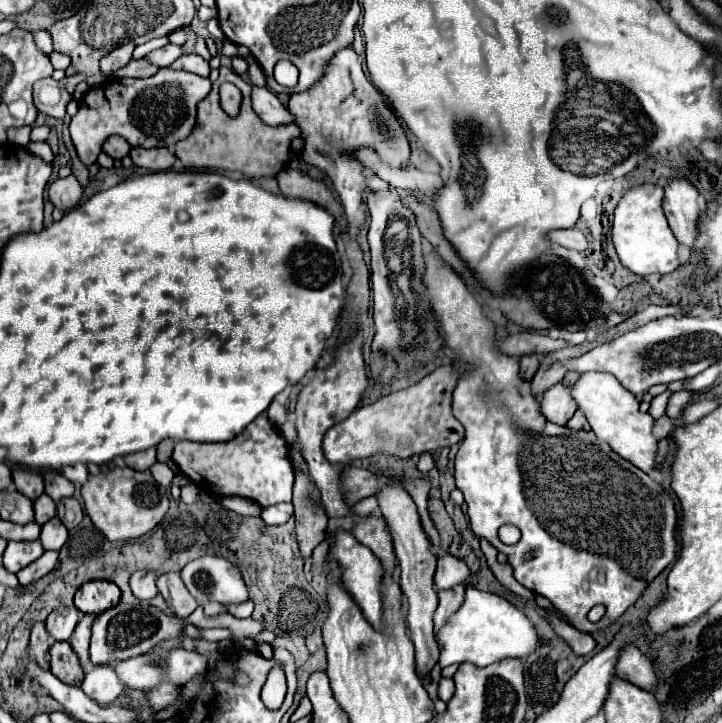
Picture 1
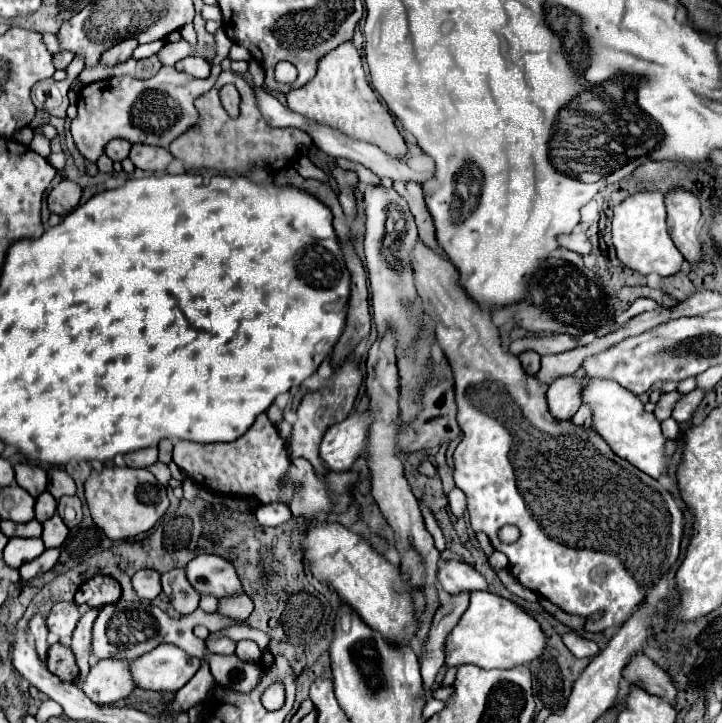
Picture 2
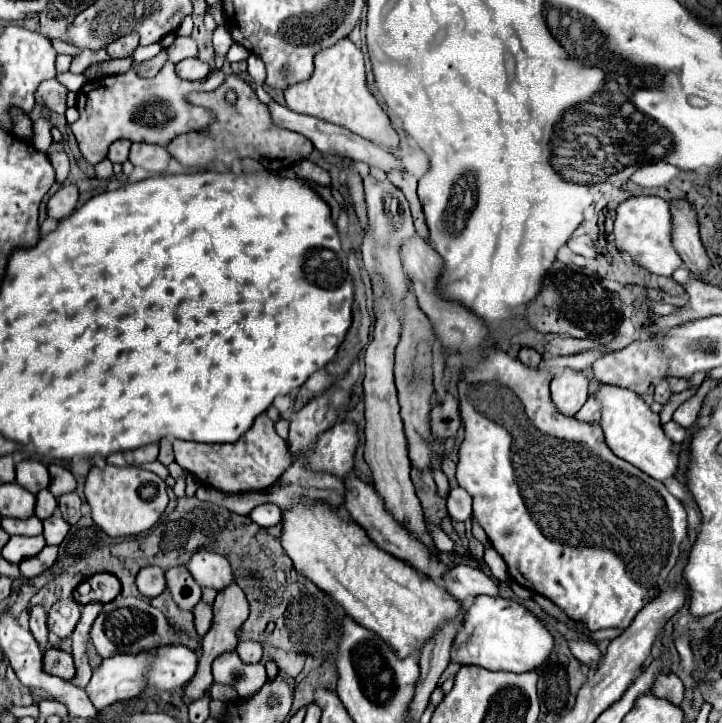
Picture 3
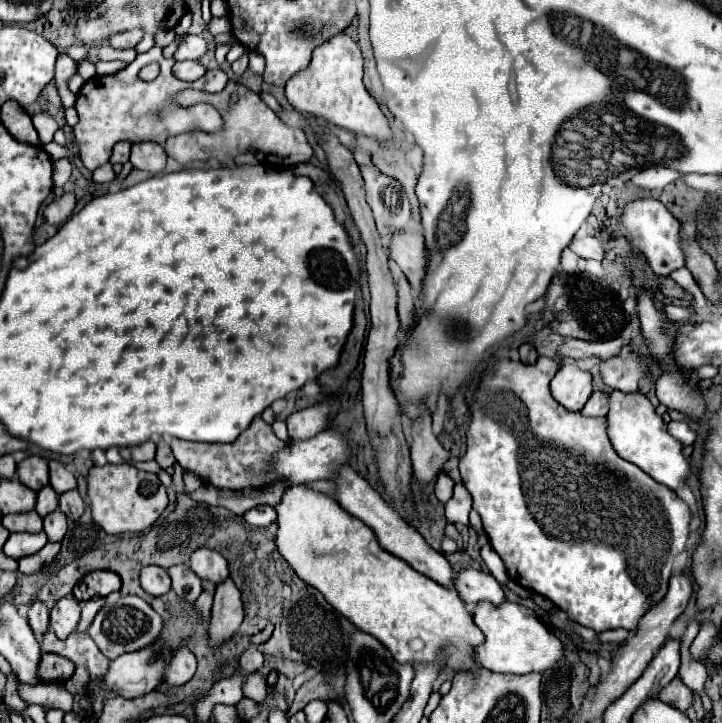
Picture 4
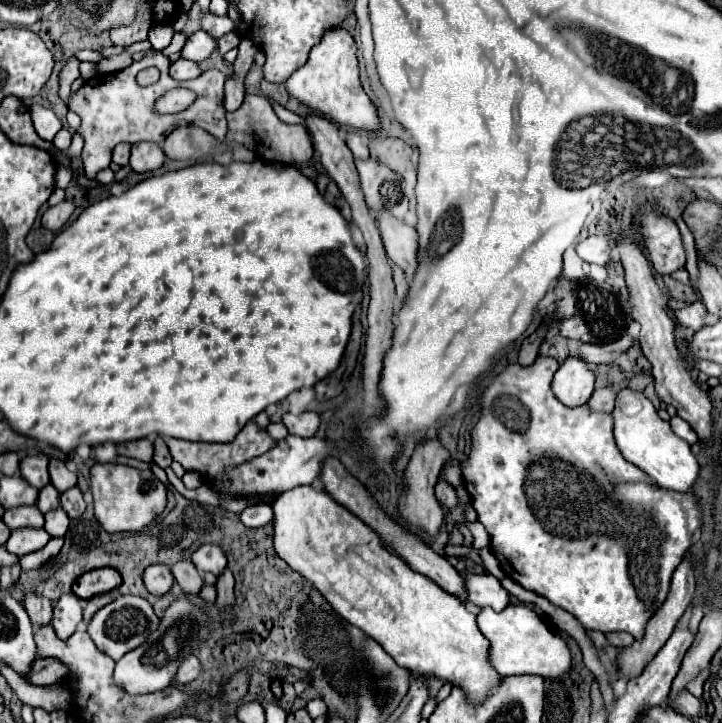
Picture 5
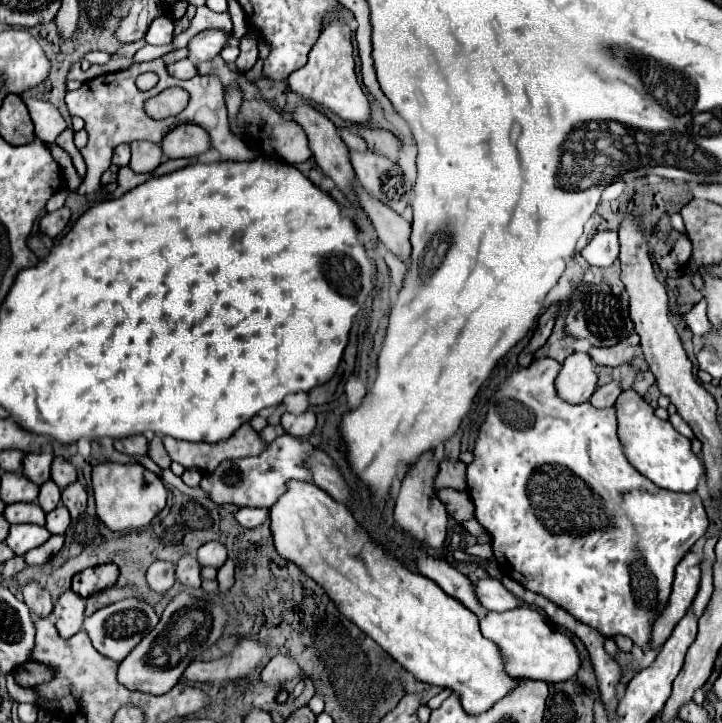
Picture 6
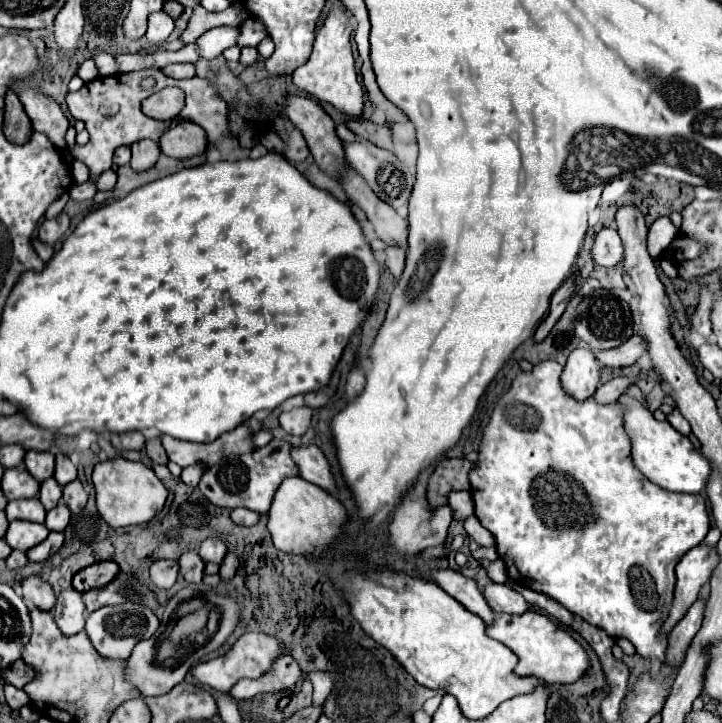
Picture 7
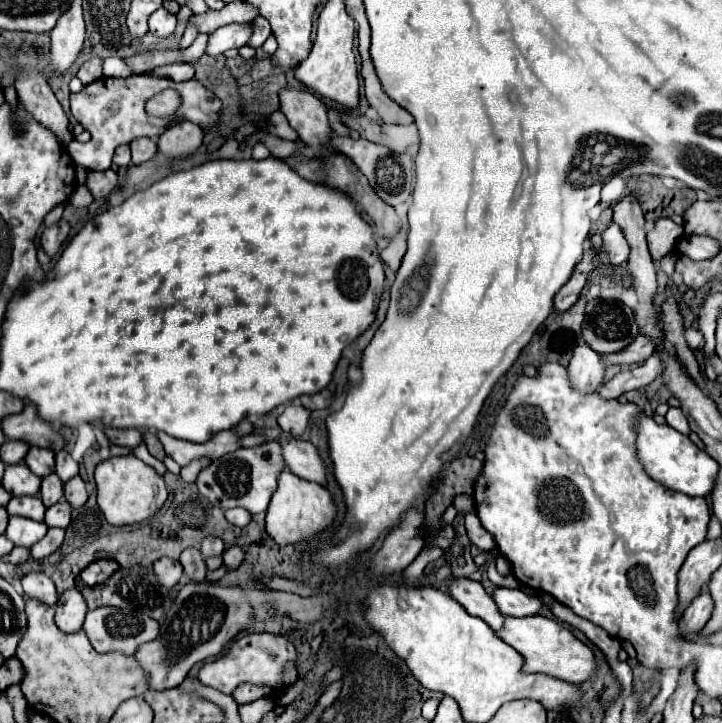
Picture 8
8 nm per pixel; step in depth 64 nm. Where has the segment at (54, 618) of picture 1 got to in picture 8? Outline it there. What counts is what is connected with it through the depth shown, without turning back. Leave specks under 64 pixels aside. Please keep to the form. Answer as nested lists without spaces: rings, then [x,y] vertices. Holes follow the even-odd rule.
[[[72,588],[72,590],[62,592],[54,608],[56,608],[56,624],[62,632],[72,634],[72,632],[82,630],[84,616],[86,616],[86,602],[80,590]]]

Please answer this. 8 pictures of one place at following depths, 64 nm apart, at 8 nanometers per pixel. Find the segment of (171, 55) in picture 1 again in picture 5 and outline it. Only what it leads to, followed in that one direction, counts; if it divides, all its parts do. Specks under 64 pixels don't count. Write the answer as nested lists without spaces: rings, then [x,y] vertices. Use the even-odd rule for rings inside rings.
[[[204,30],[194,32],[192,36],[188,36],[184,48],[180,50],[180,58],[192,60],[192,62],[202,62],[216,50],[216,44],[218,44],[216,38],[212,38],[208,32],[204,32]]]

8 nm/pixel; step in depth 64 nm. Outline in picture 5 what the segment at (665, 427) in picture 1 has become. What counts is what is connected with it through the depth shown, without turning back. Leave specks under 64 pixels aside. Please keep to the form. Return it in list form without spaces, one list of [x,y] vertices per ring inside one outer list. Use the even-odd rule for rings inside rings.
[[[674,416],[672,420],[670,420],[670,428],[672,428],[672,432],[676,434],[676,436],[682,436],[688,444],[694,444],[694,442],[698,442],[698,436],[696,436],[696,432],[690,428],[690,424],[686,422],[686,420],[682,420],[680,416]]]

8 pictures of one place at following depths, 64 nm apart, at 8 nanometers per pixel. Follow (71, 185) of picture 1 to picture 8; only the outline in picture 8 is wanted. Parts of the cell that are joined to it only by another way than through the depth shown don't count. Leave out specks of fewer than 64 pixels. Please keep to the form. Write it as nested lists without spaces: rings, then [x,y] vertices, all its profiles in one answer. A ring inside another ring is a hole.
[[[62,218],[58,224],[54,226],[48,226],[42,230],[42,236],[40,236],[40,244],[42,248],[46,250],[48,256],[56,256],[60,246],[66,242],[68,238],[68,232],[70,232],[70,224]]]

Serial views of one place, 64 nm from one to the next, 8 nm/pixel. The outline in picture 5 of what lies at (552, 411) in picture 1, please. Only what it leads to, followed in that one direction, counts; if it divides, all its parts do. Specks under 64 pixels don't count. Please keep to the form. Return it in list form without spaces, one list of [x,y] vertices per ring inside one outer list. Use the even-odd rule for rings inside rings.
[[[568,356],[566,362],[554,374],[552,392],[562,404],[570,408],[582,406],[590,400],[594,392],[594,374],[592,370],[588,370],[584,360]]]

